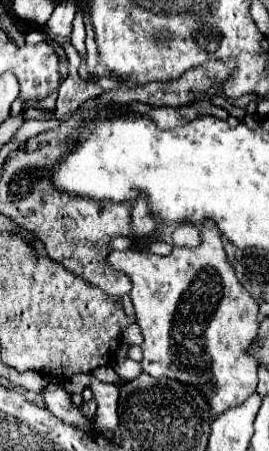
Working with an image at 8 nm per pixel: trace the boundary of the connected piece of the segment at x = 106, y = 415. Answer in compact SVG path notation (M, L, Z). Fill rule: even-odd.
M85 374L85 376L75 376L75 378L69 378L65 382L65 388L71 390L71 392L79 392L83 388L91 388L93 390L93 396L97 400L97 412L95 412L95 418L93 418L93 428L101 434L107 434L107 432L115 432L117 428L117 398L119 398L119 390L117 386L111 386L111 384L103 384L99 382L97 378L93 378L91 374Z

